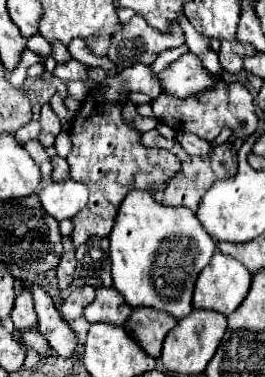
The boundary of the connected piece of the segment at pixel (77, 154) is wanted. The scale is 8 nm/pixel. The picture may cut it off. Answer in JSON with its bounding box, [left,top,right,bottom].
[67,89,179,245]

